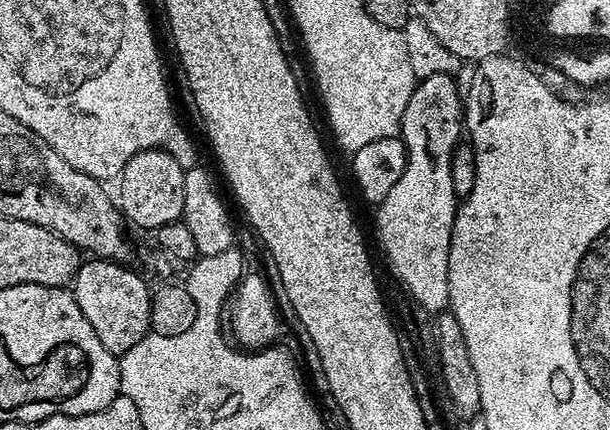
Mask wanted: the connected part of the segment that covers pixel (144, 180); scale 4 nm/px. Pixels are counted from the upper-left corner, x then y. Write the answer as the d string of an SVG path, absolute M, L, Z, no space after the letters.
M147 148L132 156L132 160L123 168L120 175L122 182L122 202L120 198L120 209L127 223L135 222L142 230L157 230L166 224L181 219L184 212L184 176L186 170L176 159L173 158L171 151L166 148Z

